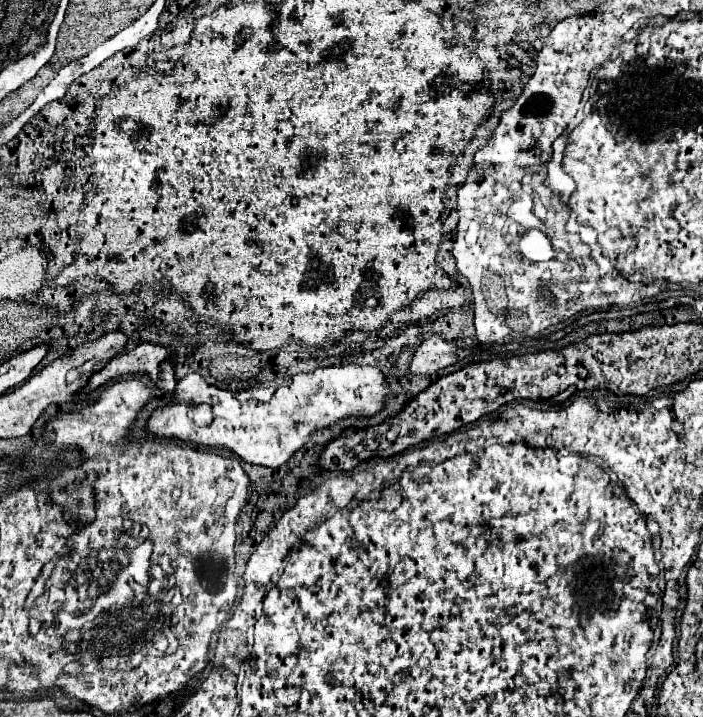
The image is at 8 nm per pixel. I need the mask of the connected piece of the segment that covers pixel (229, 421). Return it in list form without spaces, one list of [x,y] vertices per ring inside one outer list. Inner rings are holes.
[[[357,364],[317,368],[315,372],[309,372],[309,374],[295,374],[291,378],[277,378],[273,382],[255,384],[255,388],[249,388],[243,392],[229,392],[229,390],[209,386],[199,374],[193,372],[193,374],[187,374],[185,378],[177,380],[177,388],[175,388],[169,404],[155,408],[151,412],[145,430],[159,438],[179,438],[183,442],[193,442],[199,446],[227,450],[249,464],[277,468],[277,466],[285,464],[291,458],[291,454],[309,440],[313,430],[329,428],[333,422],[337,422],[339,418],[345,418],[345,416],[373,416],[375,412],[379,412],[383,406],[385,394],[387,394],[387,388],[385,388],[383,372],[373,366],[357,366]],[[199,402],[207,402],[215,410],[213,422],[203,428],[195,426],[187,418],[187,410],[191,408],[191,404],[199,404]]]

